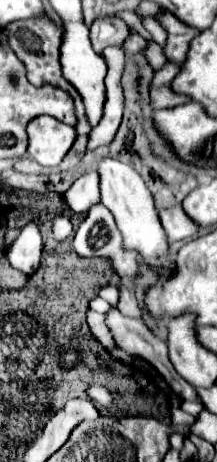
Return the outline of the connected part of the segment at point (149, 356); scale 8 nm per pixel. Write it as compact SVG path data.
M112 306L112 308L108 310L108 314L106 314L106 324L108 324L108 328L110 328L112 336L114 336L114 342L116 342L122 350L130 352L132 356L142 358L142 360L146 360L148 364L152 364L154 370L166 380L166 384L174 390L176 396L180 396L182 400L200 402L196 388L188 386L188 382L184 382L184 378L180 378L180 374L176 374L176 370L174 370L172 362L170 362L170 356L168 356L168 346L166 346L166 342L162 342L160 338L156 338L156 336L154 336L154 334L152 334L152 332L150 332L140 320L136 320L136 318L128 318L128 316L124 316L116 306Z

